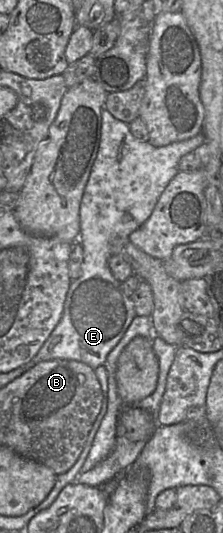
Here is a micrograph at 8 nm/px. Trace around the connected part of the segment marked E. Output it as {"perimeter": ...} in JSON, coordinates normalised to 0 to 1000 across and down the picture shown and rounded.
{"perimeter":[[[462,203],[444,276],[359,381],[359,443],[350,452],[372,463],[363,514],[314,531],[265,604],[166,664],[121,683],[90,687],[108,690],[108,698],[175,679],[238,674],[341,675],[417,692],[466,685],[484,664],[525,647],[610,593],[587,557],[565,553],[547,529],[511,520],[484,497],[493,480],[511,477],[511,458],[525,467],[525,452],[574,447],[583,437],[668,409],[717,366],[803,323],[807,296],[865,285],[919,265],[910,248],[897,248],[861,259],[695,276],[664,265],[614,263],[587,251],[578,233],[520,223]]]}

